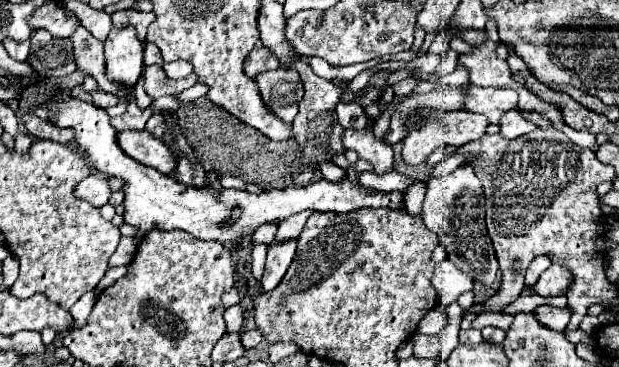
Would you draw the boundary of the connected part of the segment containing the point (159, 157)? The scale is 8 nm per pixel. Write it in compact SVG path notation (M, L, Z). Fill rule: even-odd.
M121 130L117 132L117 144L127 156L145 166L151 166L163 174L171 174L175 170L177 158L171 148L147 130Z

